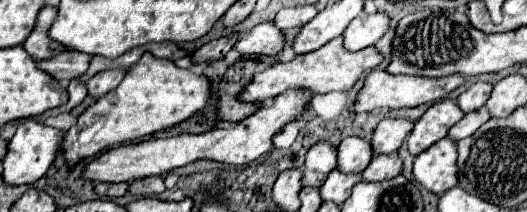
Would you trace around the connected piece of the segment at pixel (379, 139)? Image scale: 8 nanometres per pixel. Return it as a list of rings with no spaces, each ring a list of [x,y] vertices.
[[[387,118],[381,120],[373,132],[371,146],[375,154],[393,154],[399,150],[405,136],[413,130],[413,122],[401,118]]]

